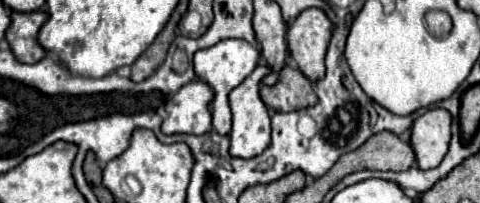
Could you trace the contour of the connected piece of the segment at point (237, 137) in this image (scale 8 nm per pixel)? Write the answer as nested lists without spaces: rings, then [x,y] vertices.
[[[267,65],[263,67],[257,67],[239,87],[235,87],[229,95],[229,105],[231,105],[231,111],[233,111],[233,129],[229,133],[231,137],[231,149],[229,153],[233,157],[243,157],[243,159],[249,159],[249,157],[257,157],[261,155],[269,143],[271,143],[271,117],[269,117],[269,111],[265,107],[265,103],[261,101],[259,97],[259,89],[261,89],[261,79],[269,73],[271,69]]]

